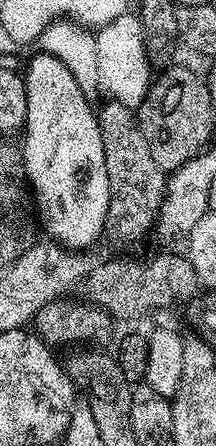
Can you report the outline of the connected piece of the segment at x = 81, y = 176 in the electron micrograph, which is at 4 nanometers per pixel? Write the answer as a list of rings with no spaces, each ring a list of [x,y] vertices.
[[[36,53],[35,59],[28,64],[27,70],[23,74],[23,83],[25,84],[25,92],[27,93],[27,121],[25,123],[25,133],[22,135],[21,149],[23,152],[23,167],[27,173],[29,189],[33,195],[33,206],[37,211],[38,221],[47,229],[46,237],[65,246],[69,250],[76,252],[86,251],[86,246],[91,246],[99,237],[104,237],[105,227],[107,225],[107,213],[109,212],[109,176],[105,176],[105,152],[101,144],[101,132],[99,131],[99,119],[96,111],[91,110],[89,98],[83,94],[81,88],[78,87],[77,80],[73,78],[73,74],[69,72],[69,68],[55,58],[53,55]]]

